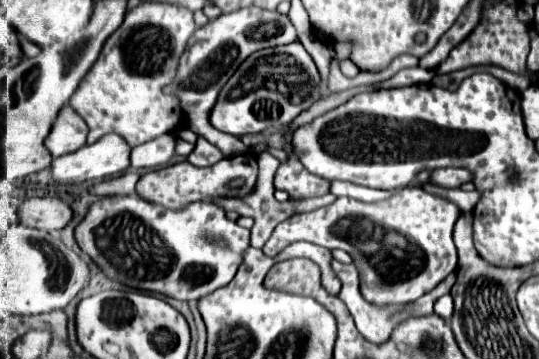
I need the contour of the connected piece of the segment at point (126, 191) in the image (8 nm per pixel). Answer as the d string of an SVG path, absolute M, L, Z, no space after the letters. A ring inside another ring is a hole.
M136 171L124 173L116 179L102 181L98 185L94 185L92 193L96 193L96 195L134 195L138 179L140 179L140 173L136 173Z

